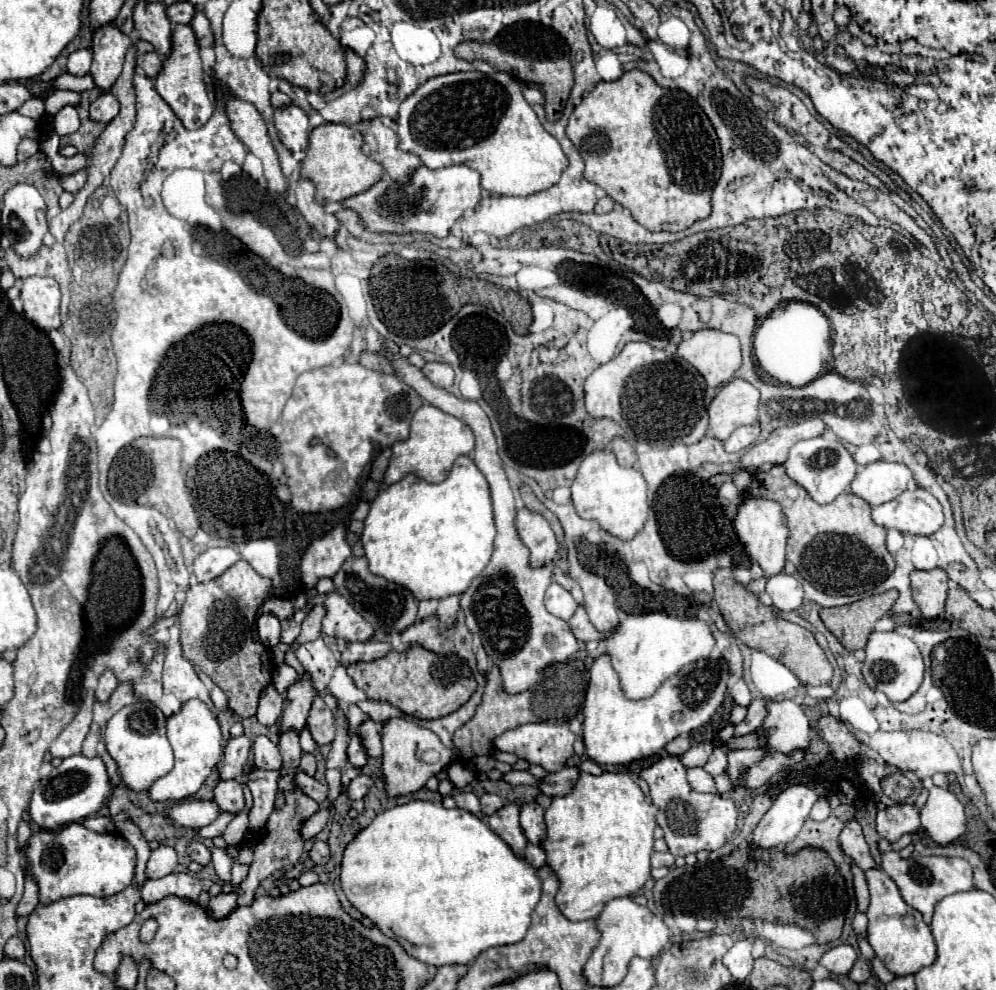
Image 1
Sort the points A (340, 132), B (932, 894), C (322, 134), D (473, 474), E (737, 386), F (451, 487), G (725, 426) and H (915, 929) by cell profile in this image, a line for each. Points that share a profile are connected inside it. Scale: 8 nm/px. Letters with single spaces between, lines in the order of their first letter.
A C
B
D F
E G
H

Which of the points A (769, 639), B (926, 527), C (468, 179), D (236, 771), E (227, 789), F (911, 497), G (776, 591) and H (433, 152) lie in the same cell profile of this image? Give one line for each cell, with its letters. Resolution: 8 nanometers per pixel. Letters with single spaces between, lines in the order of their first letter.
A
B F
C
D
E
G
H

